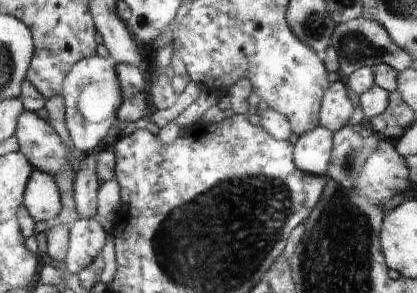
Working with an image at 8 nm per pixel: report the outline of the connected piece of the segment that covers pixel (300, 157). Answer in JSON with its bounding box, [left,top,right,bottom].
[293,125,333,175]

